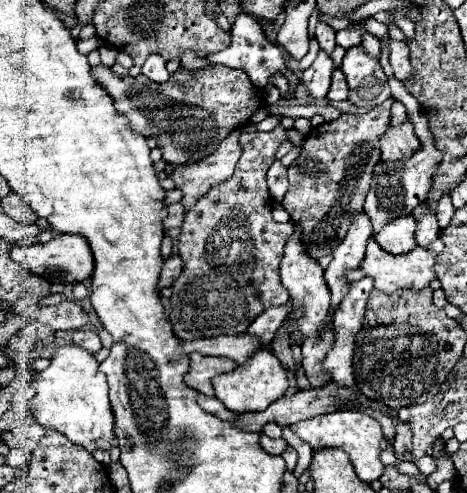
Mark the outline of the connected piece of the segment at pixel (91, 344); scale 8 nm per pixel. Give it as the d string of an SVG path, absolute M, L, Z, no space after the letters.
M76 330L72 334L72 340L74 340L74 344L78 344L78 346L90 350L90 352L98 352L102 348L100 338L98 338L98 334L94 330Z

